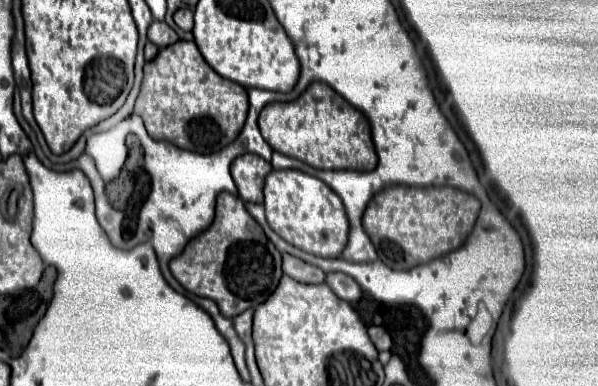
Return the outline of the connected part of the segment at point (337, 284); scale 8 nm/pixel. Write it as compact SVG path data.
M330 272L326 274L326 284L346 302L358 302L362 298L362 288L348 274Z

